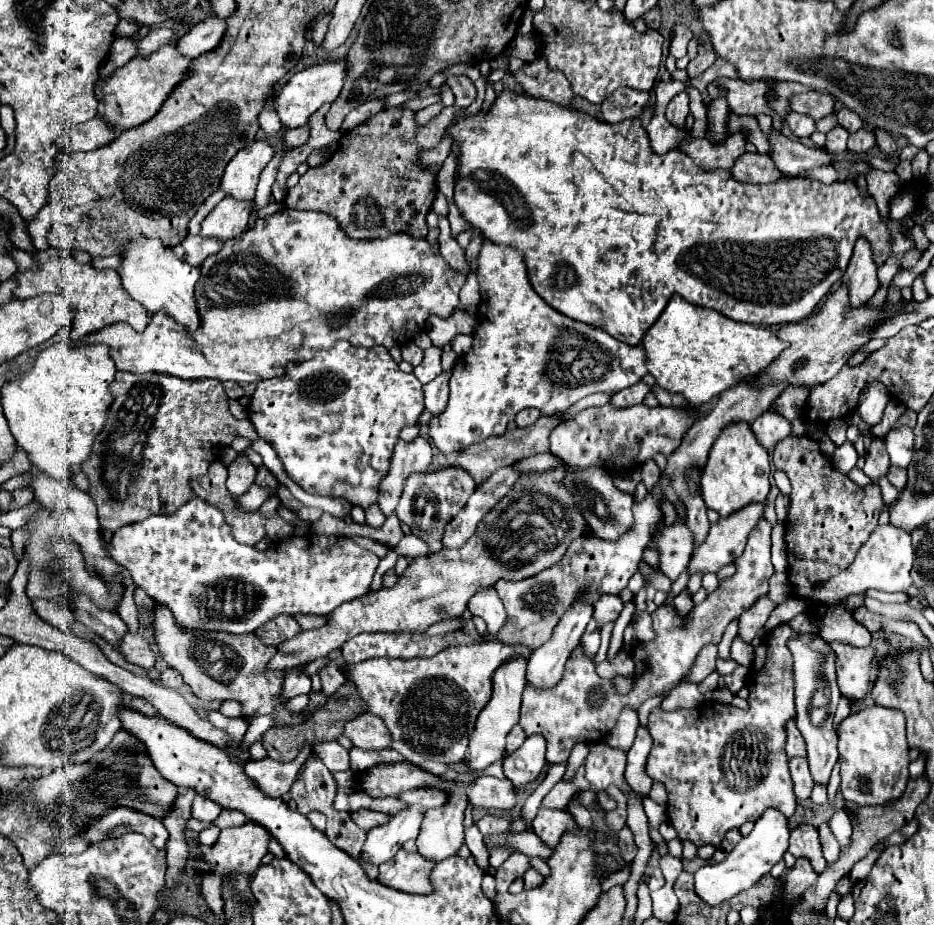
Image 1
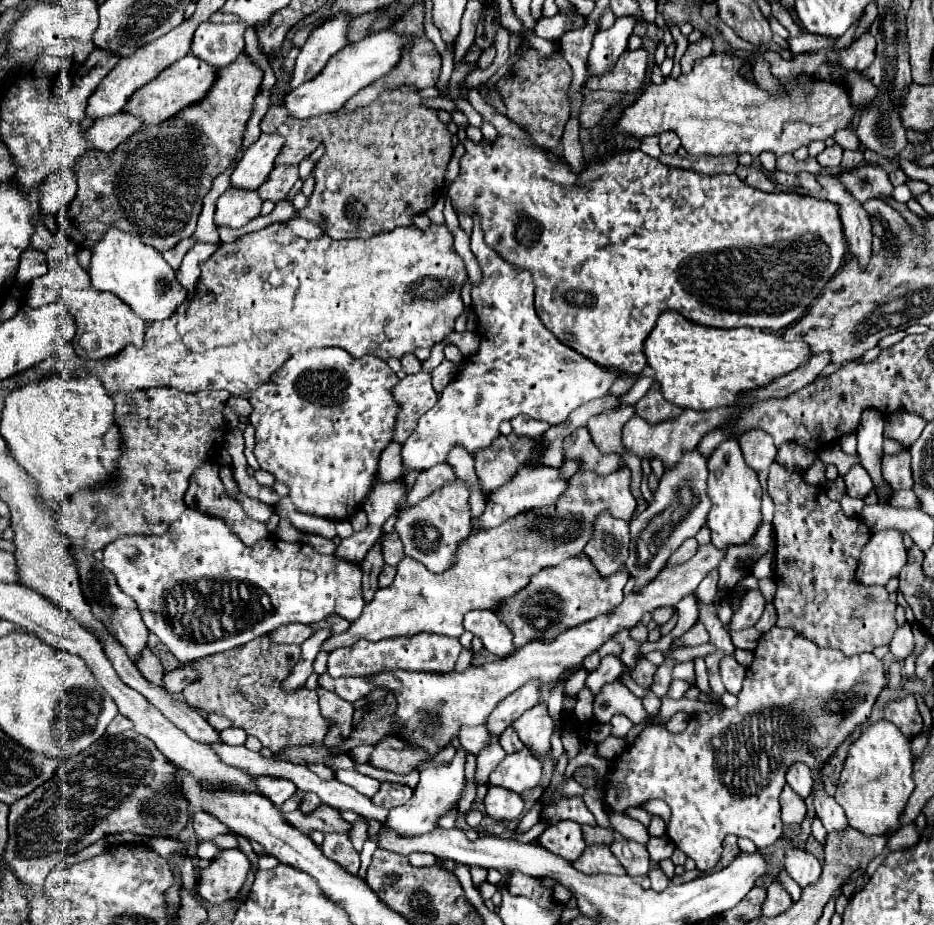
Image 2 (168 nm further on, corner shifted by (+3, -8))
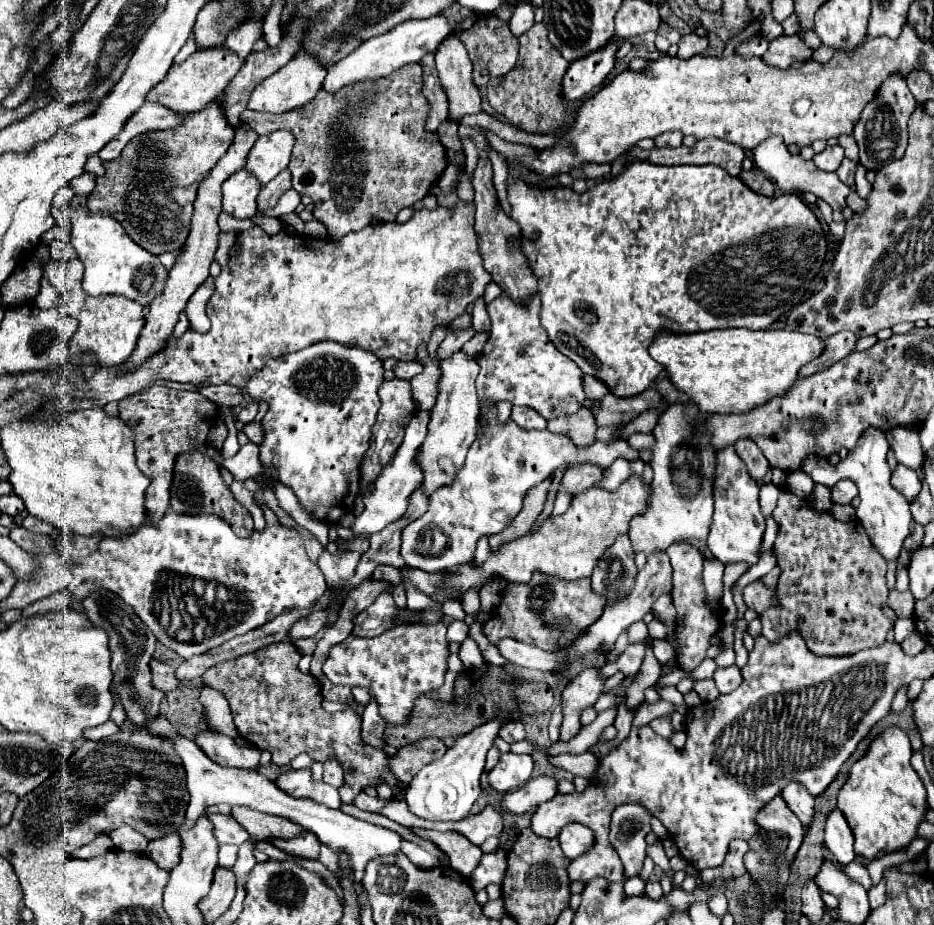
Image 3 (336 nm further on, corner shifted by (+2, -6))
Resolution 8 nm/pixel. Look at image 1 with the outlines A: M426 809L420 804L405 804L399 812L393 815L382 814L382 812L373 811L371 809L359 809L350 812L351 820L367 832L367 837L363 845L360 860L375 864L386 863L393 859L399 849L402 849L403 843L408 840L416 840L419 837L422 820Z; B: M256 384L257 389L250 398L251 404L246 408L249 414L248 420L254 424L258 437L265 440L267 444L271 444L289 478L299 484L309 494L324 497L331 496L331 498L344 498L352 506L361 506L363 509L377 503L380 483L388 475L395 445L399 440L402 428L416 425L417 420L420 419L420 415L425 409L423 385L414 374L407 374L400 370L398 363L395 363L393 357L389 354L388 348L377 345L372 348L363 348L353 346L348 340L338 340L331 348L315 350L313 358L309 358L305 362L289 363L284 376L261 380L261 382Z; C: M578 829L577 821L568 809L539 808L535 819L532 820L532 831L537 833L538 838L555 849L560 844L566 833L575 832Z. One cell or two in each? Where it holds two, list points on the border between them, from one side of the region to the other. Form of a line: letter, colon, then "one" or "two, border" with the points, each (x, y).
A: two, border (390, 815), (386, 821), (376, 825), (367, 832)
B: one
C: one

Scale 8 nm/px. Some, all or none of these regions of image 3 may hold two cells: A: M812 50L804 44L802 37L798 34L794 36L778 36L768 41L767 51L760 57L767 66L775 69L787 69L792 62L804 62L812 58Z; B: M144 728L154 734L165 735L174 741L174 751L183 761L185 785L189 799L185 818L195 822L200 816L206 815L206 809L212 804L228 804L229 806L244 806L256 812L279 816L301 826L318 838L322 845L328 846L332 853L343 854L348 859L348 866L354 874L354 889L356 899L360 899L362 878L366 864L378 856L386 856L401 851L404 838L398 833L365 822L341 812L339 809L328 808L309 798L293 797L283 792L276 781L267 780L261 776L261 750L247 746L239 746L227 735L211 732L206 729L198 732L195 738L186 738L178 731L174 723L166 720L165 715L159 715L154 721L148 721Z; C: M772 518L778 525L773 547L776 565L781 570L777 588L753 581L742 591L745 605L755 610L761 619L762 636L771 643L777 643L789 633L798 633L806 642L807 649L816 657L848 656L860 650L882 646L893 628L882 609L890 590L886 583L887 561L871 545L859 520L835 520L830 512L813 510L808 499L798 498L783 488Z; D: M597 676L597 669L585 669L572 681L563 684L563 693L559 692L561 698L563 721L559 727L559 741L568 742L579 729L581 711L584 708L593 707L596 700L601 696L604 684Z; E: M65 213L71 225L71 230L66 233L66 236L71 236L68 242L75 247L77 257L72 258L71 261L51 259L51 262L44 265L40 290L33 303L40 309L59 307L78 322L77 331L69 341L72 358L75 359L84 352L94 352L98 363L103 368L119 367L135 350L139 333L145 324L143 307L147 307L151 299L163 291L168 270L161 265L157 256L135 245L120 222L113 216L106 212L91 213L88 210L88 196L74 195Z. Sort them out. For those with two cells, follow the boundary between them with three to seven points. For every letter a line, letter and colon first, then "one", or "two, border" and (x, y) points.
A: one
B: two, border (194, 739), (193, 741), (218, 765), (260, 770)
C: two, border (776, 588), (777, 602), (759, 615)
D: one
E: two, border (77, 256), (83, 265), (81, 286), (88, 293), (120, 294), (139, 301), (144, 306)

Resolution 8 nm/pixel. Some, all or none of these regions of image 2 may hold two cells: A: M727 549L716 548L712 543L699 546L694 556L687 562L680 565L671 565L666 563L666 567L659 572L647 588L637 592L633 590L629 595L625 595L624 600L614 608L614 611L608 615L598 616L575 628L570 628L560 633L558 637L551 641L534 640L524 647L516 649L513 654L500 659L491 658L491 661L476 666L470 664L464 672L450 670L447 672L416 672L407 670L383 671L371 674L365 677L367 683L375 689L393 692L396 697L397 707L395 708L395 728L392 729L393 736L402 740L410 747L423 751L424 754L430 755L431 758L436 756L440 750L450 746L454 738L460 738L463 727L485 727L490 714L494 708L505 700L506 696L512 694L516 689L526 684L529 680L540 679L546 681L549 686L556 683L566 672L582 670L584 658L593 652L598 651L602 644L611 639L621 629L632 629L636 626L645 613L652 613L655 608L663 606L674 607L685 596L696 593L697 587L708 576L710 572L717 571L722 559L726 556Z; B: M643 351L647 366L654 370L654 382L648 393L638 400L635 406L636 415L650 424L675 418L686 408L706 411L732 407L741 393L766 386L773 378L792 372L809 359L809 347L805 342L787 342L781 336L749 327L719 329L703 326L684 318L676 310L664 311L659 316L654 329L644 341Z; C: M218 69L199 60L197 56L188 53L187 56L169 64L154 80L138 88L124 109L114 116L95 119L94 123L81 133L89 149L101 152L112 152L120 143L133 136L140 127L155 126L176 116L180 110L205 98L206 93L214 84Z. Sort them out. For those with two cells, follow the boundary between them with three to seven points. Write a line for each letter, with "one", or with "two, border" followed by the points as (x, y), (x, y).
A: one
B: two, border (654, 381), (659, 386), (661, 395), (669, 403), (677, 405), (681, 409)
C: two, border (121, 112), (134, 115), (142, 126)

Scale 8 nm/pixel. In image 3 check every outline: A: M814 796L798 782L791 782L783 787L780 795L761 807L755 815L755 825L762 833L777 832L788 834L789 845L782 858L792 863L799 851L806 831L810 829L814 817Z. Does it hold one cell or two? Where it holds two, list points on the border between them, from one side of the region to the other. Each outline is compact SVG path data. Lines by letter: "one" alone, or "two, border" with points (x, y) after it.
A: two, border (780, 795), (787, 808), (798, 819), (805, 831)

